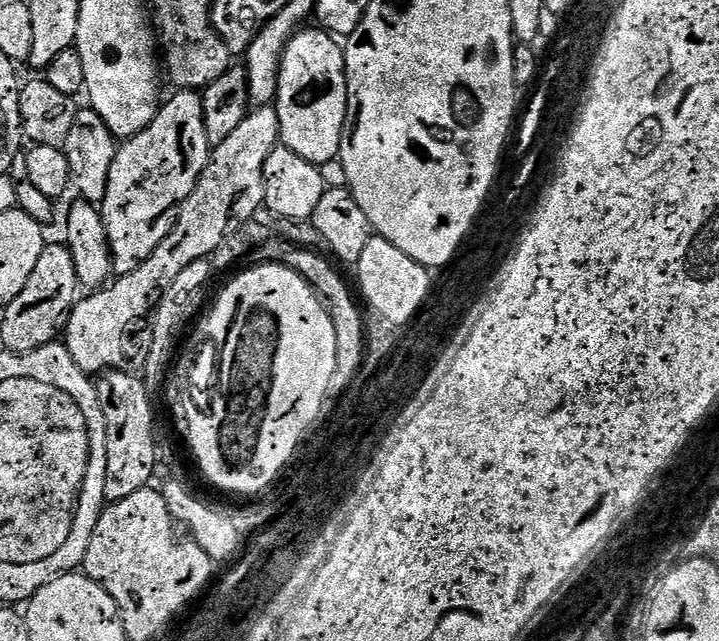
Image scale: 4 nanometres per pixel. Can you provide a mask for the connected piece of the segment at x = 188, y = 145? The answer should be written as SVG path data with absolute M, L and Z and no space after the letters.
M180 90L163 101L160 113L137 136L131 136L118 147L100 214L106 226L106 238L112 251L112 270L125 276L170 234L173 213L190 198L210 159L210 145L204 125L204 98L196 90Z

